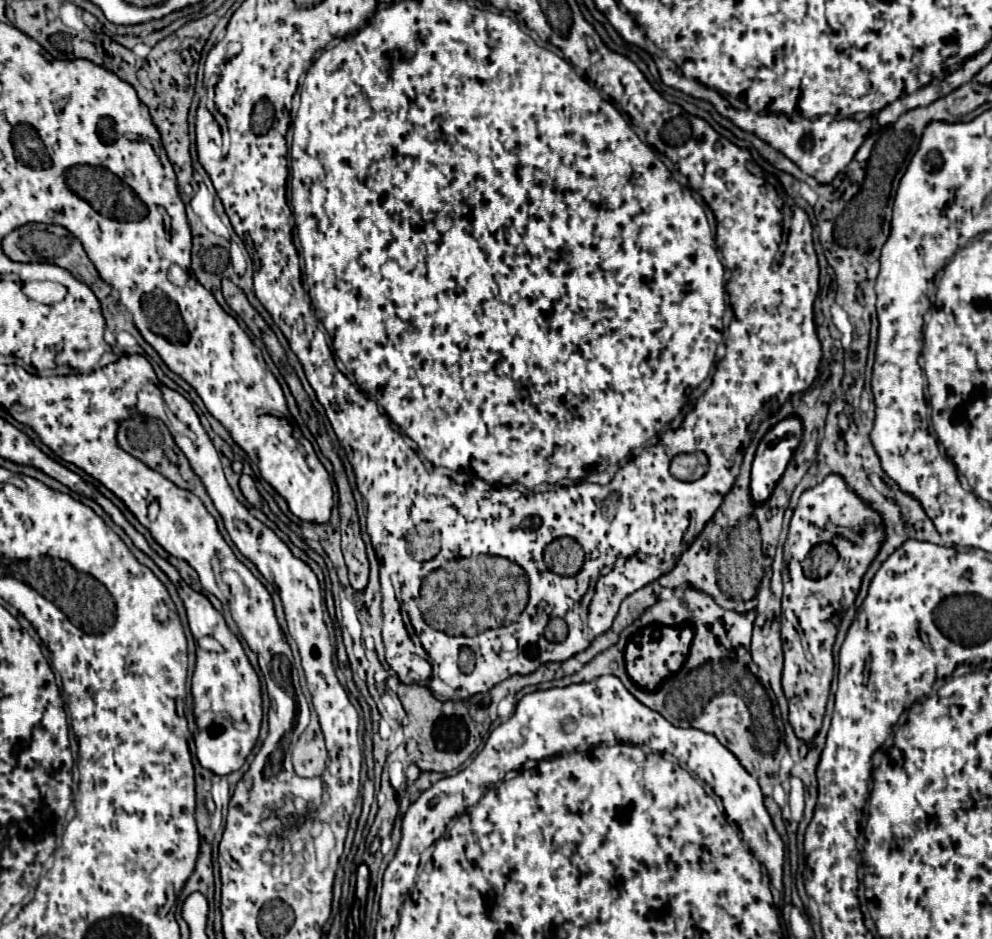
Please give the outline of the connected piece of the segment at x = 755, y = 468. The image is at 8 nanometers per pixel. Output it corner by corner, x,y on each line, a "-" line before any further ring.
790,415
776,423
760,441
752,465
752,499
762,503
774,491
774,485
782,477
794,449
802,439
802,421
798,415

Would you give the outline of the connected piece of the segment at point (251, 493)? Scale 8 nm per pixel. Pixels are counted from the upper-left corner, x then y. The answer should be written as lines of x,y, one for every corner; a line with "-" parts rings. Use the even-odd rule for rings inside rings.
250,475
240,477
240,489
242,489
248,503
252,503
258,509
261,508
263,500
260,493
258,493
258,489
256,489
256,485
254,485
254,479

